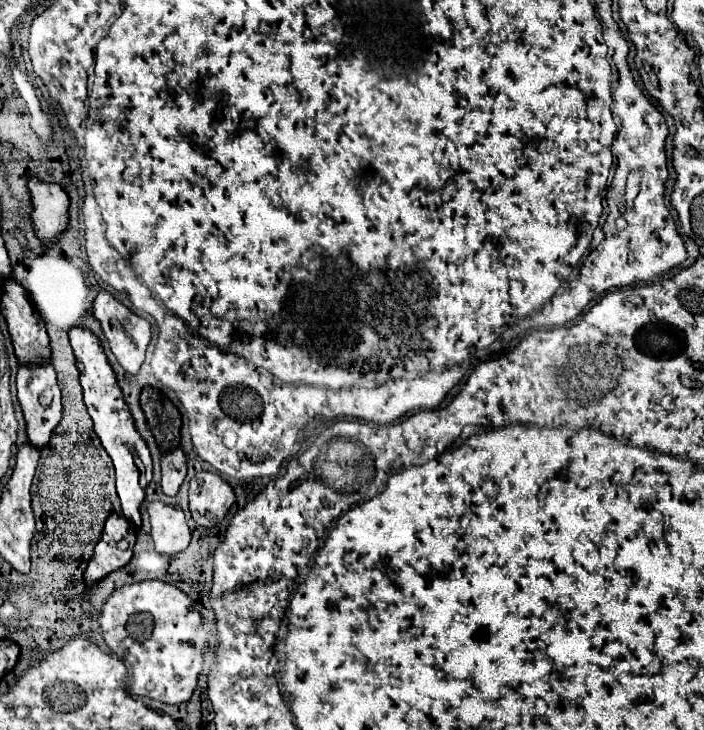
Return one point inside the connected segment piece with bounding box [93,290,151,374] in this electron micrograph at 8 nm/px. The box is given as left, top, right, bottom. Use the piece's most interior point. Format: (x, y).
(128, 334)

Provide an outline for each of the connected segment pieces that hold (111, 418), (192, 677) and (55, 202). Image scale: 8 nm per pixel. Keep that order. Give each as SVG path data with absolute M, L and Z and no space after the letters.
M75 326L69 330L69 342L77 358L77 368L79 368L79 380L83 386L83 396L85 396L85 406L87 412L93 420L93 430L99 436L103 448L113 460L115 466L115 478L117 478L117 494L121 498L123 506L123 516L133 522L135 528L141 526L141 514L139 506L145 498L145 488L151 482L151 454L141 438L141 434L135 428L135 420L123 400L123 392L117 384L117 376L101 348L101 340L87 328Z
M143 580L143 582L133 582L133 584L125 584L117 590L113 590L113 594L107 598L107 602L103 604L103 610L101 610L101 616L99 616L99 624L101 624L101 629L99 626L99 634L101 640L104 640L106 647L110 649L110 653L105 652L106 654L115 654L125 662L127 666L127 690L131 696L145 696L145 698L153 698L153 700L159 700L159 702L165 702L165 704L183 704L191 698L195 686L197 686L197 678L203 670L203 648L207 644L207 632L203 628L203 618L201 614L195 610L193 606L193 600L181 592L177 586L173 584L167 584L167 582L161 582L161 580Z
M35 176L27 178L31 196L31 226L35 236L45 244L53 244L65 232L69 222L69 194L61 184L49 184Z

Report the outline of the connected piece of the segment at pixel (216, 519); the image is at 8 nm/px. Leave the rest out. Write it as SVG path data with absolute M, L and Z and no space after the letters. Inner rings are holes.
M197 472L191 478L189 510L199 526L219 524L235 502L231 486L213 472Z

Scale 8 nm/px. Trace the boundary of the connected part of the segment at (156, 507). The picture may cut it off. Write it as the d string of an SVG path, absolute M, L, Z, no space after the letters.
M161 500L147 504L151 536L159 554L177 554L189 546L191 530L181 506L169 506Z

